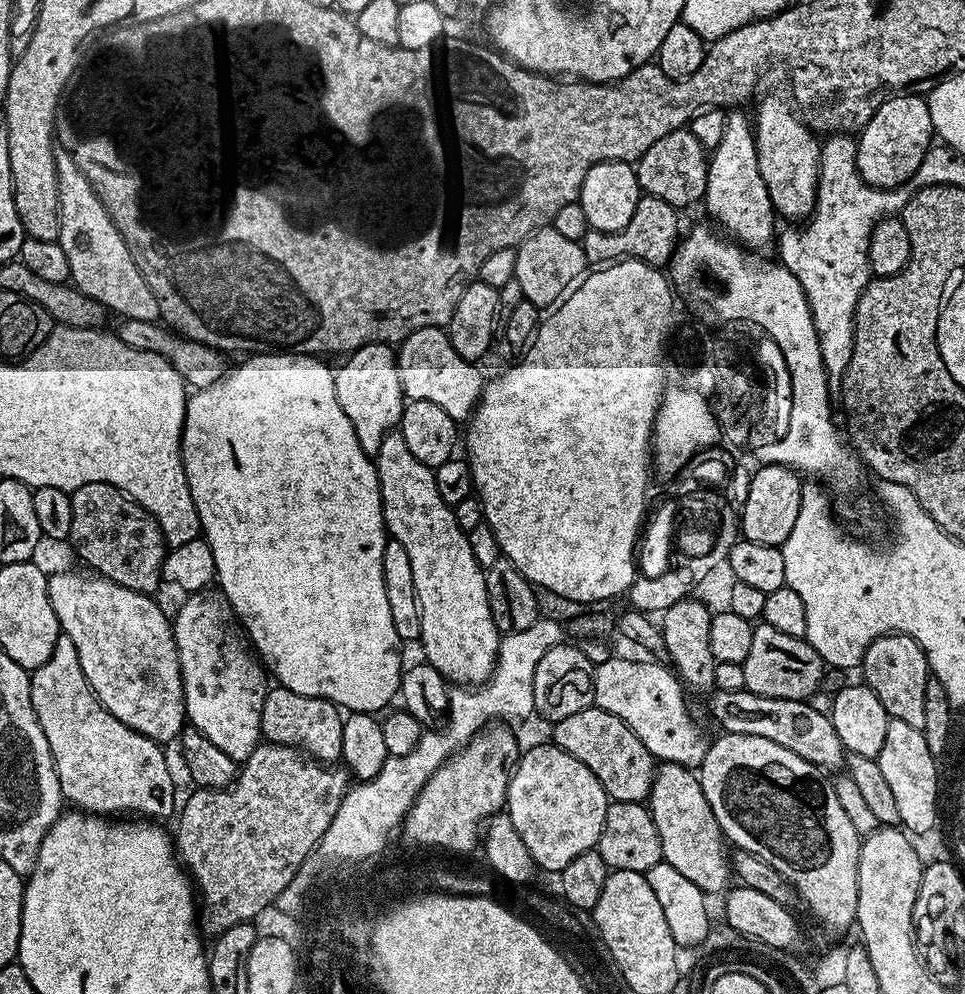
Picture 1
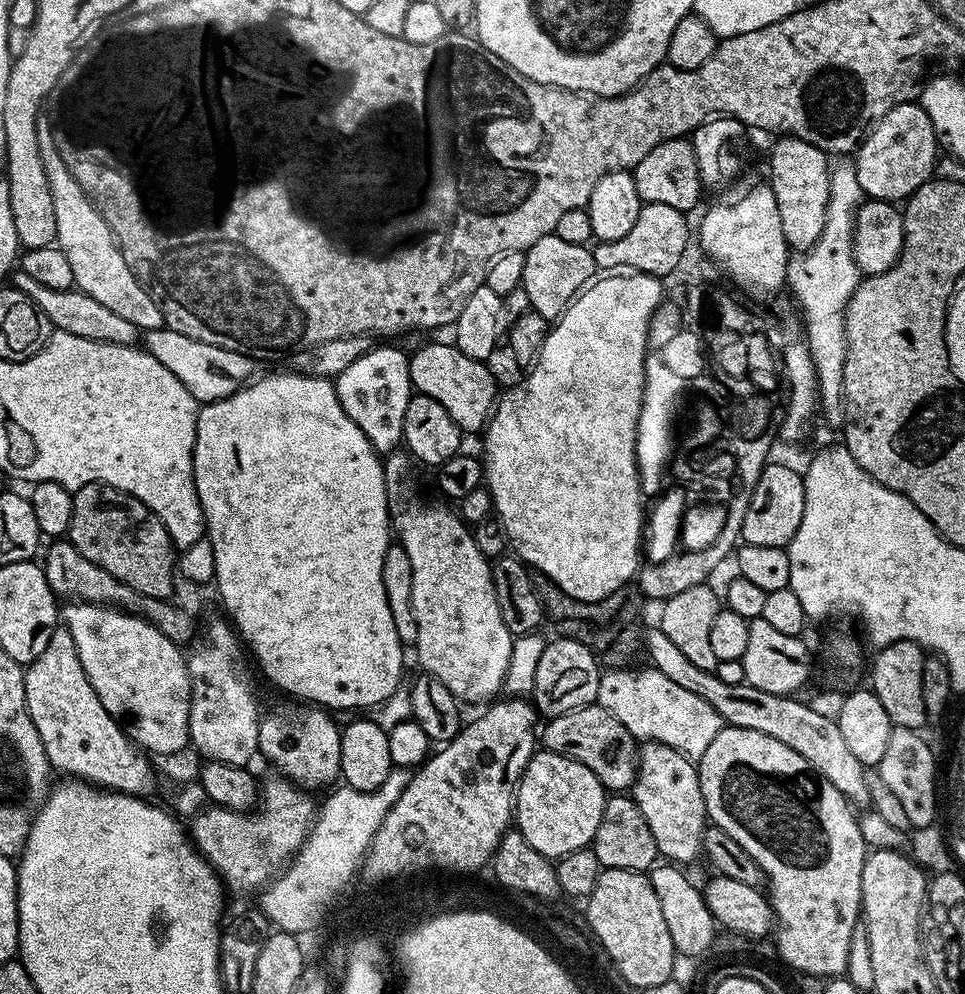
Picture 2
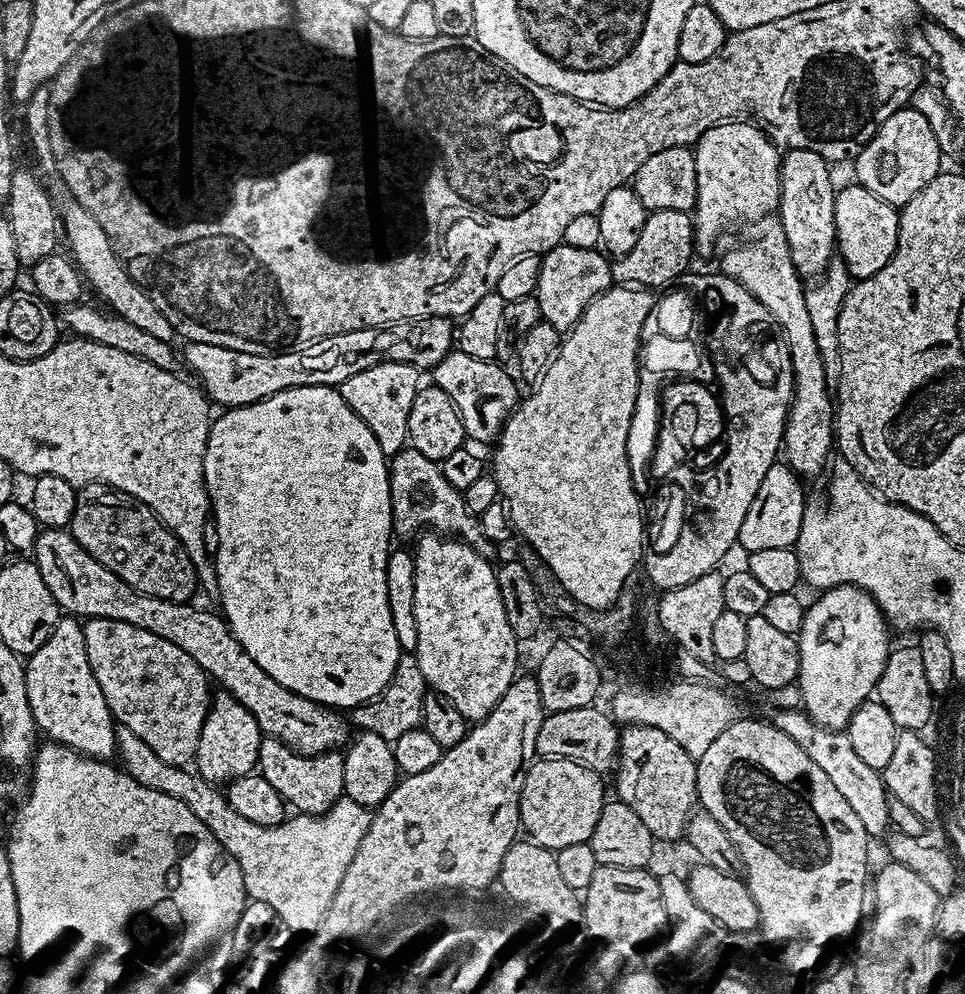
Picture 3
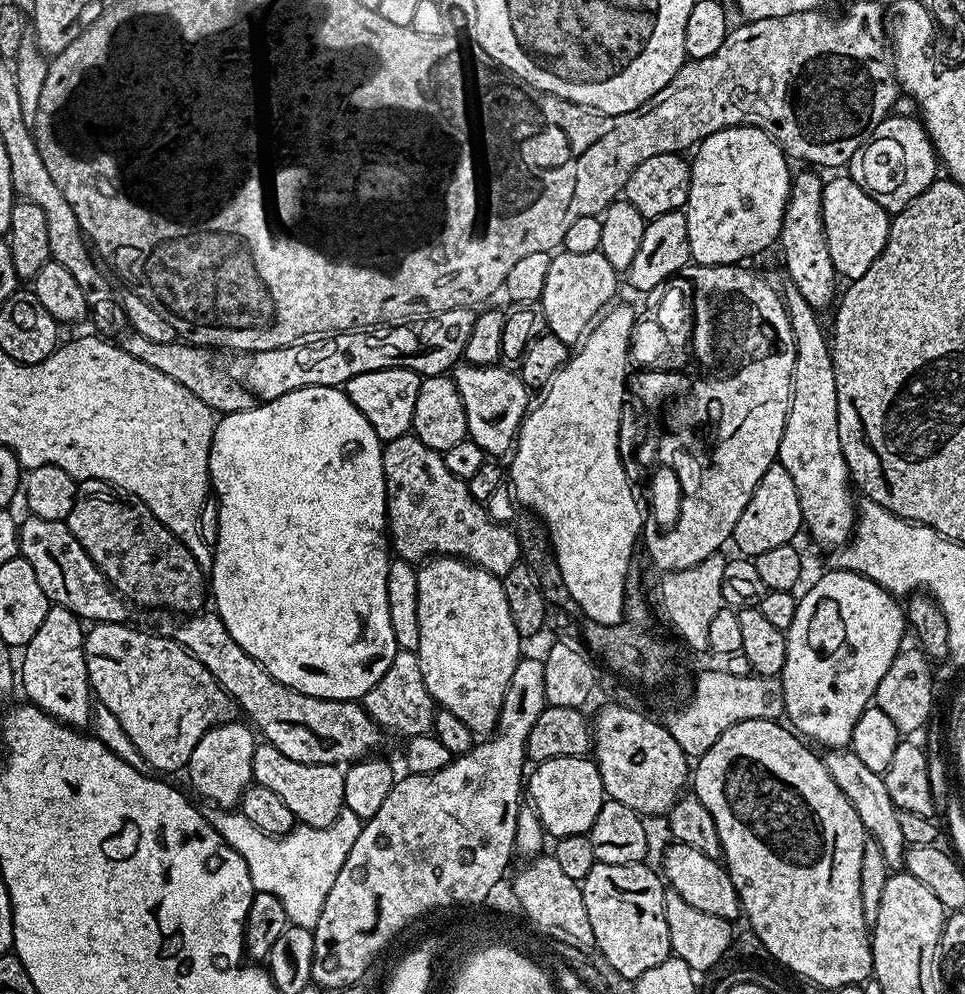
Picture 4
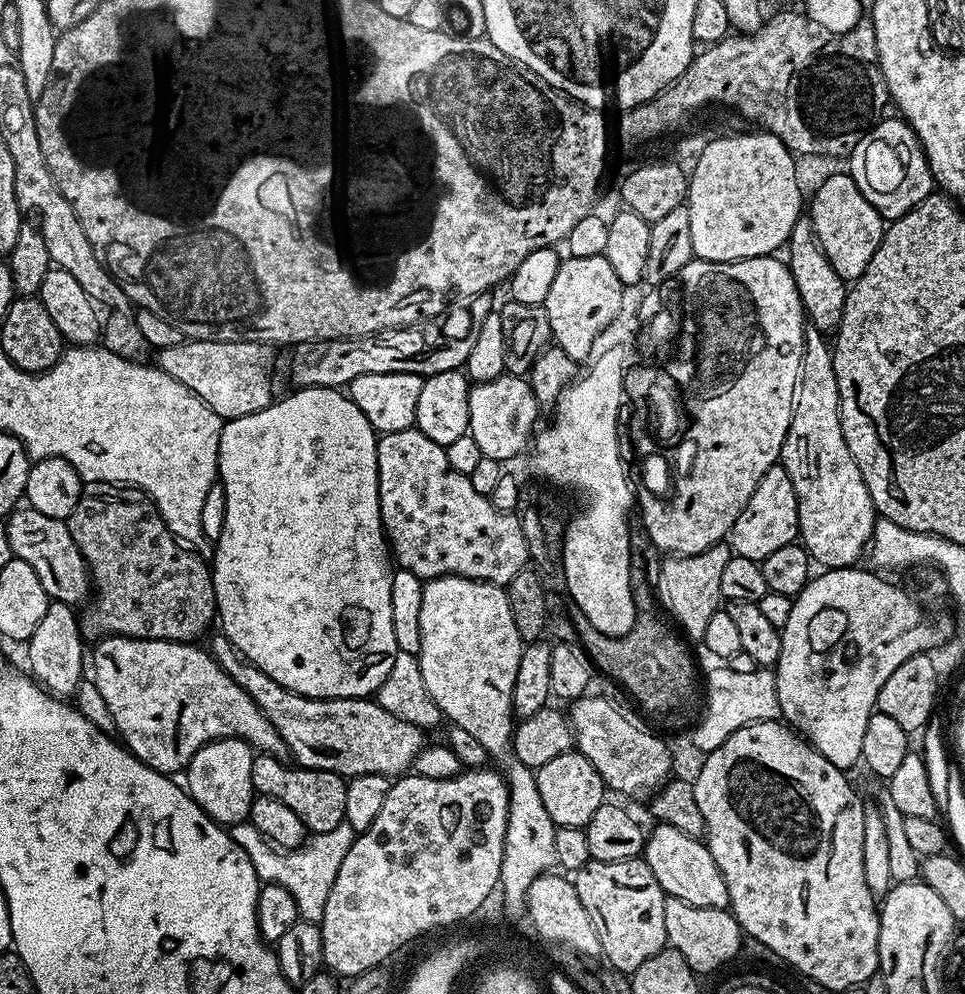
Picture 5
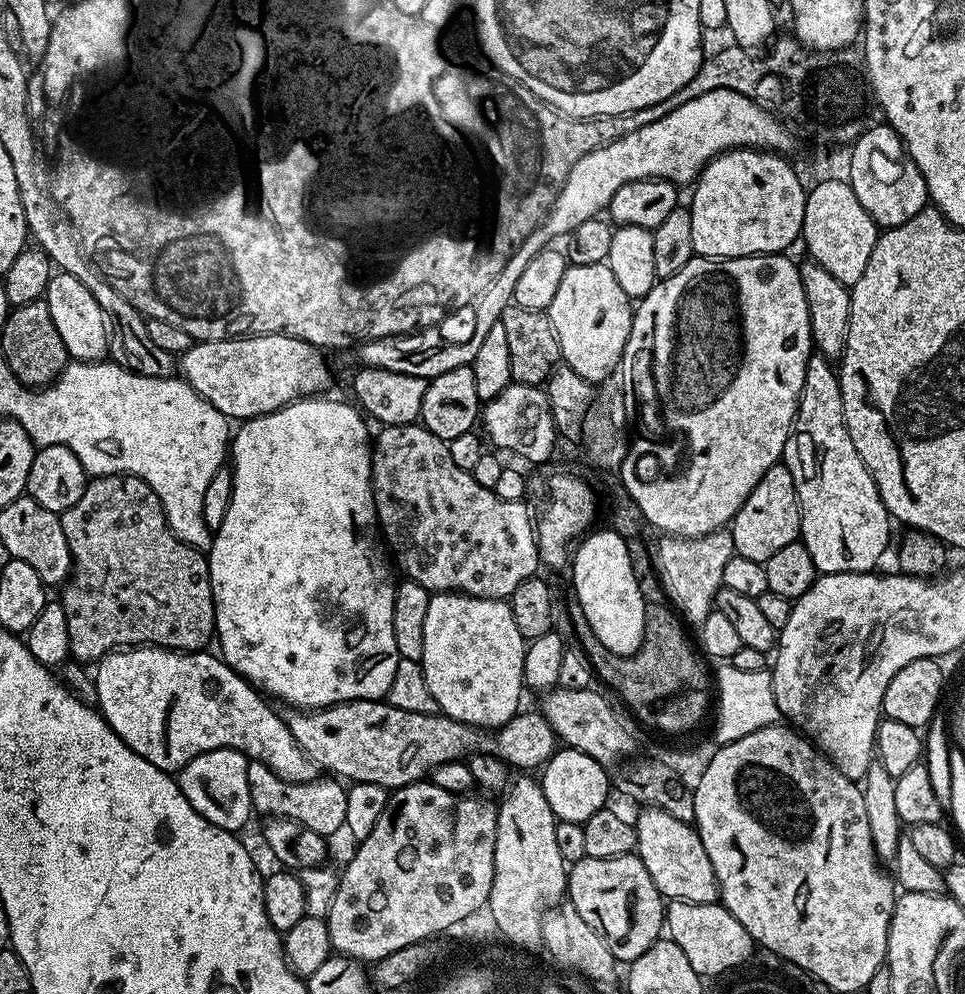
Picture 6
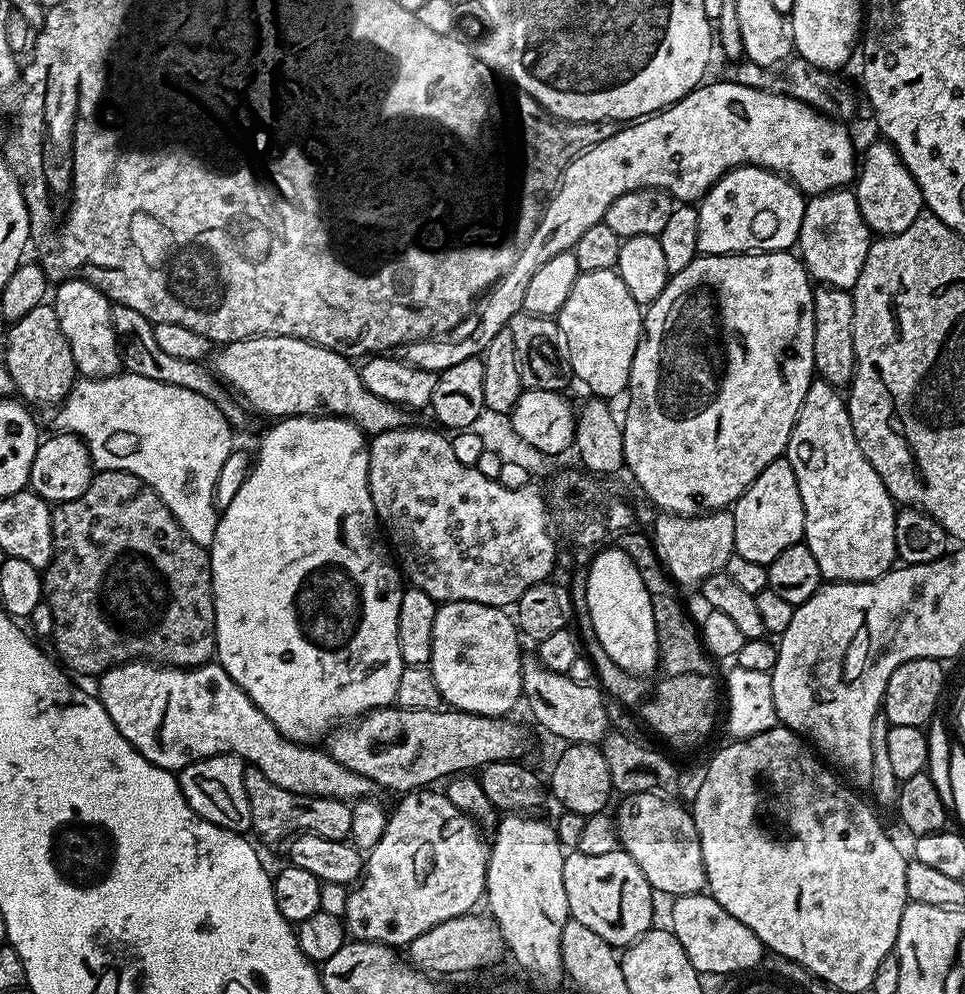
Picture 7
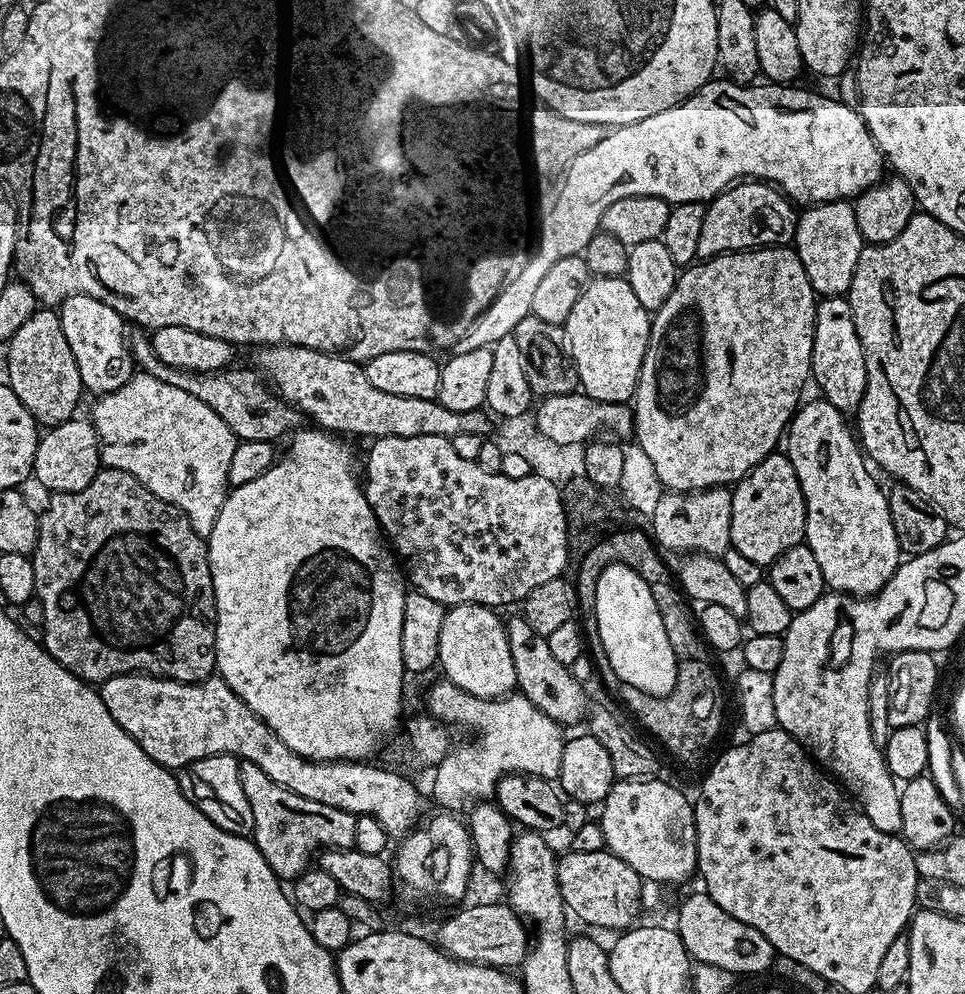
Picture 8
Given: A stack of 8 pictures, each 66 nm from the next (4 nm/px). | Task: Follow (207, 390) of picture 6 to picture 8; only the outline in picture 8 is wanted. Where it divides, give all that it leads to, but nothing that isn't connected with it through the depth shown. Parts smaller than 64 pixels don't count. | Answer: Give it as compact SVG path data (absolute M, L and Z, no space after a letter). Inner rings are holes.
M293 344L264 346L254 361L267 383L284 400L299 408L305 417L313 416L321 429L333 434L356 434L371 439L382 437L446 437L462 433L486 432L489 417L483 409L458 412L446 409L438 400L404 398L374 388L364 367L355 360L332 356Z

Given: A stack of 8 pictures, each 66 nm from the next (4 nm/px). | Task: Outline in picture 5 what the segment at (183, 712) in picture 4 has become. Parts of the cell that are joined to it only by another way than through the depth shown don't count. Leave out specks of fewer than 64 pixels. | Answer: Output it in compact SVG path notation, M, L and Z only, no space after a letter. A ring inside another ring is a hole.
M106 636L95 641L96 649L90 652L90 676L96 679L96 692L104 699L112 720L116 723L119 739L146 766L165 774L176 774L176 771L187 769L188 763L211 740L245 740L257 753L265 756L284 758L289 755L287 746L270 724L270 720L218 666L211 651L204 652L192 642L179 640L139 640L129 636Z

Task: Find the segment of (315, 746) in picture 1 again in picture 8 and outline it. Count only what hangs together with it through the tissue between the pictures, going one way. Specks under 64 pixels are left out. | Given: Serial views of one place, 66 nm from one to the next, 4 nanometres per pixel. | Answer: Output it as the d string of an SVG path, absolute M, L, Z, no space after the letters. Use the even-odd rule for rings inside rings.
M240 760L240 781L250 802L250 810L254 814L251 839L258 846L262 858L266 858L270 870L274 870L274 874L279 876L281 881L291 882L296 877L303 876L321 850L353 847L357 817L346 810L338 810L338 806L326 806L322 802L313 802L311 798L302 798L302 794L294 794L294 790L286 790L286 786L278 786L274 778L258 770L258 766L254 766L254 762L249 760Z

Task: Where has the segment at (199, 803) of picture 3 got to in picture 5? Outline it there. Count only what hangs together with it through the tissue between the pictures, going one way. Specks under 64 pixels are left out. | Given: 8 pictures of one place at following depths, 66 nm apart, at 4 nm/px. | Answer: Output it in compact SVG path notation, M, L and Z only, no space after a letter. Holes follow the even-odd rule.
M247 822L231 825L232 840L246 850L250 862L254 862L256 877L265 884L282 886L296 901L296 910L301 920L318 922L326 910L326 898L330 898L330 886L338 878L338 866L350 850L354 839L351 826L347 823L334 826L329 832L309 835L303 845L291 850L277 850L264 836Z

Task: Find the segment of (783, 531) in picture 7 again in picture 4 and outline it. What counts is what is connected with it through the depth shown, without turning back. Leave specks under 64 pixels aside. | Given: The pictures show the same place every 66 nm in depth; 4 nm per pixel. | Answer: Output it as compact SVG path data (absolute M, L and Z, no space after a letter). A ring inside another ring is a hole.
M777 462L762 474L762 482L758 482L750 502L746 502L746 510L742 510L742 518L738 518L732 531L731 543L736 544L741 557L754 558L758 554L766 554L766 550L793 543L797 539L795 536L802 532L803 523L798 486L794 486L794 478L790 478L786 466Z

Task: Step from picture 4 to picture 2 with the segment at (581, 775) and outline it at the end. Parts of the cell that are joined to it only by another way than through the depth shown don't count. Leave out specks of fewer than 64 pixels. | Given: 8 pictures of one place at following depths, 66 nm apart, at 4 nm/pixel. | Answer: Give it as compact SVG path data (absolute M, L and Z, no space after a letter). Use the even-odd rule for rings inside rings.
M543 750L533 751L530 762L526 766L526 770L520 779L520 785L516 787L516 807L514 809L514 824L522 835L526 838L526 842L530 842L530 846L534 846L534 850L538 850L538 854L549 858L561 858L572 851L580 848L587 848L592 843L594 834L598 830L598 822L602 822L602 810L604 809L604 801L606 799L606 789L602 781L594 774L594 770L590 770L582 762L574 762L574 758L566 758L562 754L554 754L553 752L545 752Z

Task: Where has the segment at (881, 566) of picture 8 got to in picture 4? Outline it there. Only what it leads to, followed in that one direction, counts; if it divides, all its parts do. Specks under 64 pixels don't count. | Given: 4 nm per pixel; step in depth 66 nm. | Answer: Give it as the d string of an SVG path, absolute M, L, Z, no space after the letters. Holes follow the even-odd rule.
M791 286L785 287L782 295L784 305L788 308L788 317L790 324L794 330L794 346L796 347L796 357L794 358L794 374L792 375L792 405L788 407L788 417L786 418L786 426L782 434L782 442L780 443L780 454L778 462L782 466L786 466L786 471L790 474L790 478L794 478L794 486L798 486L798 502L802 506L802 518L804 519L803 527L806 532L809 532L814 539L820 544L825 544L831 550L839 549L841 546L848 543L852 539L852 533L856 526L856 518L858 515L858 504L854 499L852 501L852 492L854 493L853 485L850 483L848 475L848 463L842 454L842 442L838 438L838 386L834 382L834 362L832 361L832 350L830 347L829 337L826 335L826 328L820 325L817 309L810 306L810 302L806 302L806 298L802 298L802 294L798 294L798 290Z

